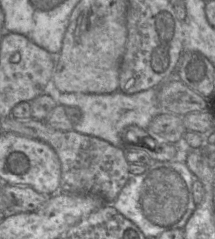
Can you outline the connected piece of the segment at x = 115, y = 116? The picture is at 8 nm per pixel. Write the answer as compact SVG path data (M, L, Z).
M158 87L127 95L121 91L111 94L83 94L61 93L58 104L64 107L77 107L82 112L82 117L74 125L76 132L94 136L111 145L123 149L122 132L128 126L138 126L147 130L150 122L161 114L158 102Z

